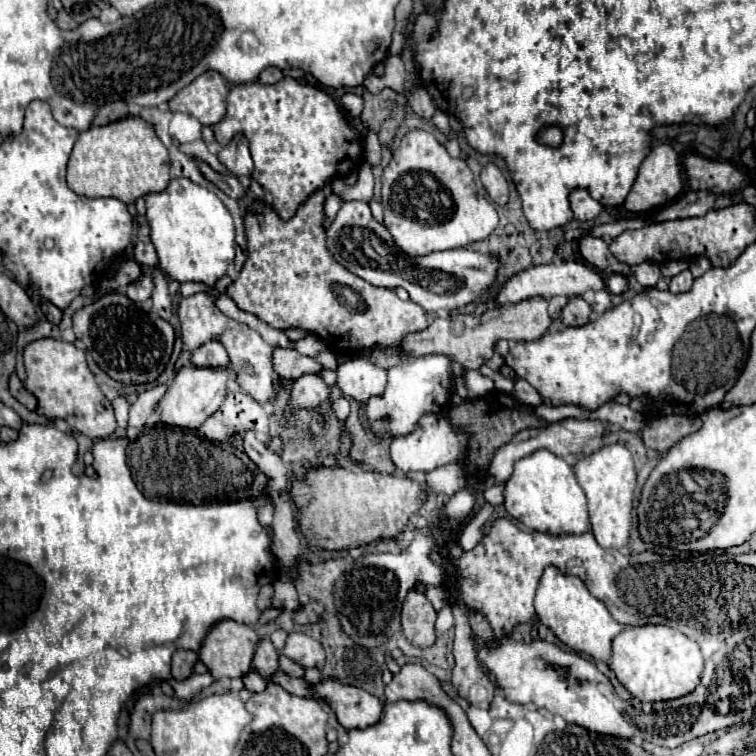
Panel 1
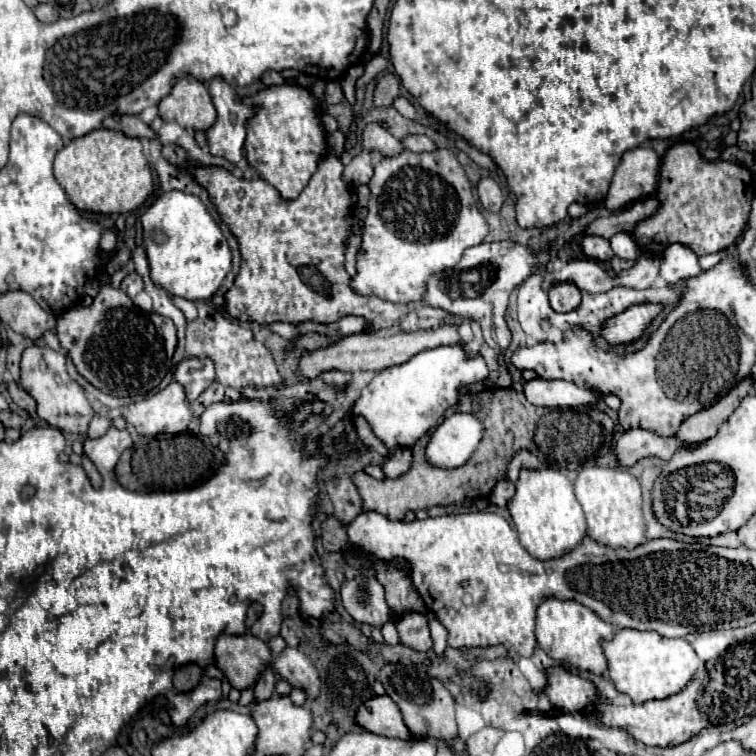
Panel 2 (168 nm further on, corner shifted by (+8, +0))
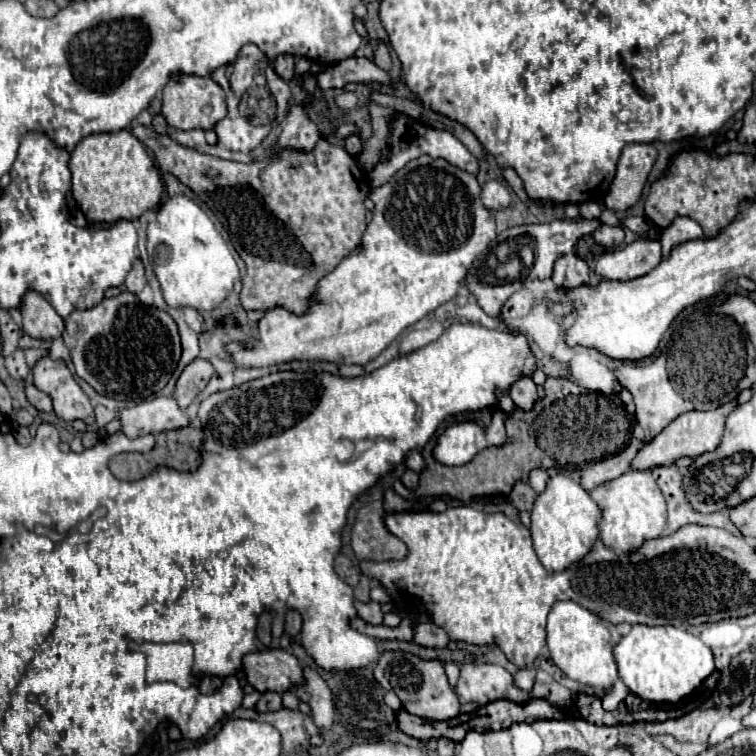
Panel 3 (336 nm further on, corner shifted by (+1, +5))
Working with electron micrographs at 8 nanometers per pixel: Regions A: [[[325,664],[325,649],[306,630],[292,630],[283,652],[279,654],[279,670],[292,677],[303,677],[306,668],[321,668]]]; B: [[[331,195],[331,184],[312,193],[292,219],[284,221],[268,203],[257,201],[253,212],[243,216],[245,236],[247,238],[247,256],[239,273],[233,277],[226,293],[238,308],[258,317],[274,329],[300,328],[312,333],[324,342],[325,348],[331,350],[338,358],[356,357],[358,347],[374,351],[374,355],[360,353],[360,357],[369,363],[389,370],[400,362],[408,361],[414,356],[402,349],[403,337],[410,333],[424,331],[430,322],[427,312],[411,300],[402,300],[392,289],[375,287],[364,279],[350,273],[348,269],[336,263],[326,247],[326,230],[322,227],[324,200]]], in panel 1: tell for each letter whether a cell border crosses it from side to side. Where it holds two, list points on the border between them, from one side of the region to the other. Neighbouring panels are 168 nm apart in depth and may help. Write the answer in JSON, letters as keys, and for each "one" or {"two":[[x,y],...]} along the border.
{"A":{"two":[[282,653],[294,661],[305,668]]},"B":"one"}

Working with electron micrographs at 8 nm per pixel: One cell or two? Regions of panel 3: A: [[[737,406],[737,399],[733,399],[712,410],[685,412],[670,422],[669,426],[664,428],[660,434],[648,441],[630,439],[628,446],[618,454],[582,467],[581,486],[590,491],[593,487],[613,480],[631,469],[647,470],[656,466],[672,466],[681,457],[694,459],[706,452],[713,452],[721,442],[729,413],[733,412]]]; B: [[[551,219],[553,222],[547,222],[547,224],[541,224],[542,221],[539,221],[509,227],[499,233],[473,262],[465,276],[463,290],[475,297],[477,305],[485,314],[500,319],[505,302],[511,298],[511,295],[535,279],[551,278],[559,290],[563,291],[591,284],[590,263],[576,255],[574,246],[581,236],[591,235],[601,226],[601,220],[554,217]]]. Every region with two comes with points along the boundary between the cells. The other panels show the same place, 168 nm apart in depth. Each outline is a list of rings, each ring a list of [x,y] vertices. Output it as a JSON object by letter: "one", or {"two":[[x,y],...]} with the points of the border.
{"A":{"two":[[648,441],[633,458],[631,462],[632,468]]},"B":{"two":[[573,252],[561,255],[554,262],[551,278]]}}

